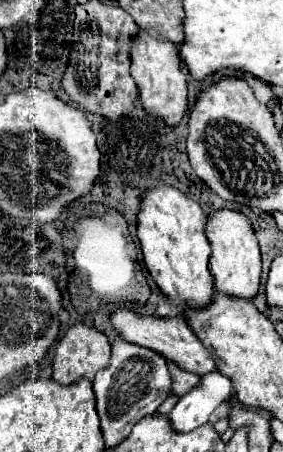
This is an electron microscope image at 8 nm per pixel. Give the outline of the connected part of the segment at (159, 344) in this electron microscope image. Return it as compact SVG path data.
M118 307L116 313L112 315L112 325L118 329L118 333L136 345L148 347L152 351L156 351L158 355L162 355L164 359L176 363L178 367L182 367L184 371L196 373L196 375L206 375L216 369L216 363L210 357L210 351L206 351L206 347L202 345L202 341L196 337L196 333L192 331L192 327L188 325L188 321L180 319L180 317L170 317L170 319L162 319L162 317L144 317L138 315L132 309L124 309Z

